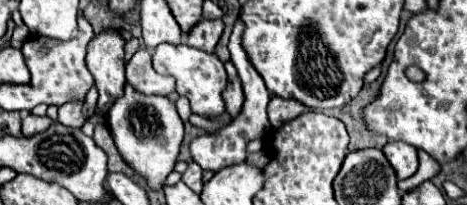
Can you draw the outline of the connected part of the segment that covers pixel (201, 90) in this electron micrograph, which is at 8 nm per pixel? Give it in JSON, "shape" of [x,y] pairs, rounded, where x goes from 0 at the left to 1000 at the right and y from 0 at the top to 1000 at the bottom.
{"shape":[[[347,215],[330,244],[325,312],[338,361],[373,371],[377,449],[407,488],[407,527],[415,556],[441,566],[441,576],[467,576],[480,556],[484,517],[475,488],[475,449],[488,410],[488,380],[484,380],[480,312],[471,302],[471,283],[463,263],[450,263],[450,254],[437,254],[437,244],[398,224],[398,215],[381,215],[381,224]]]}

